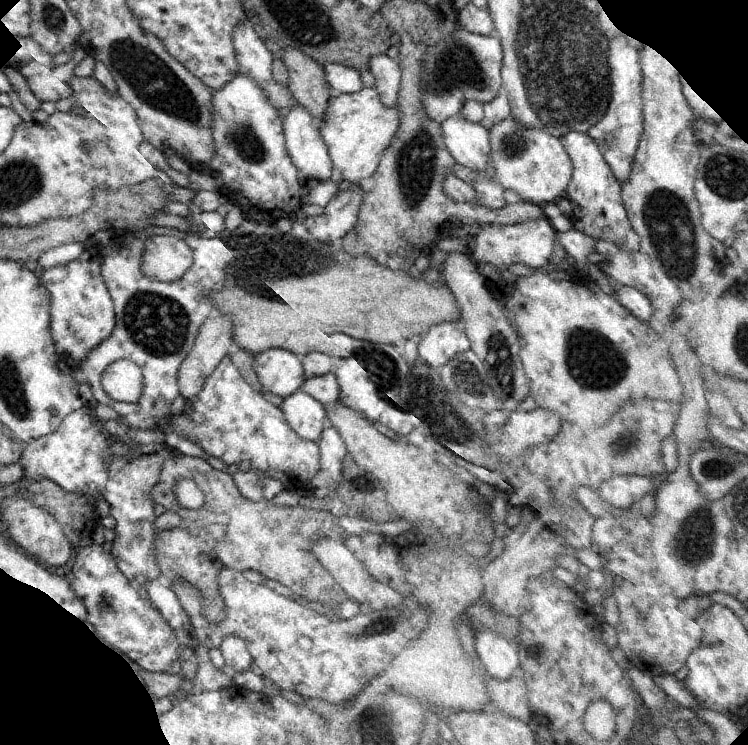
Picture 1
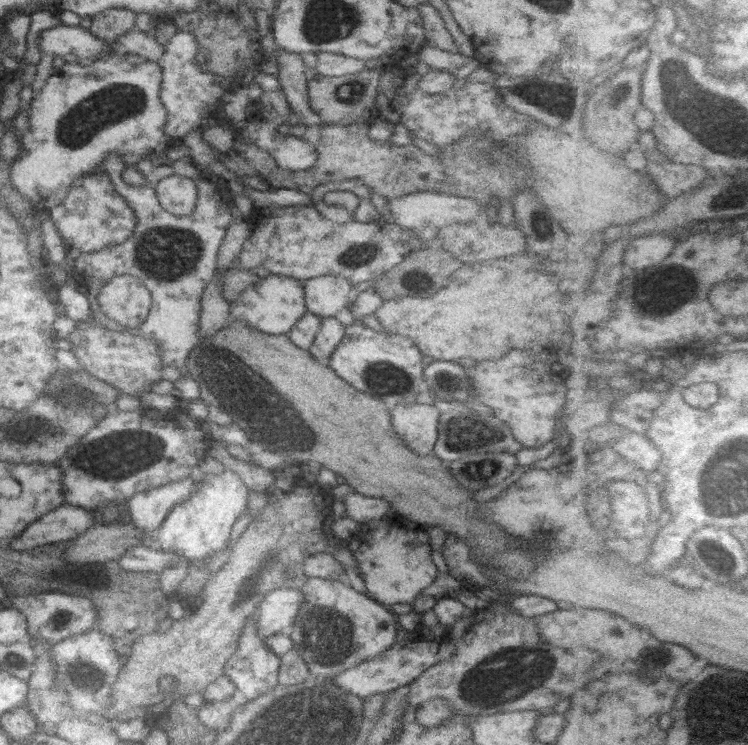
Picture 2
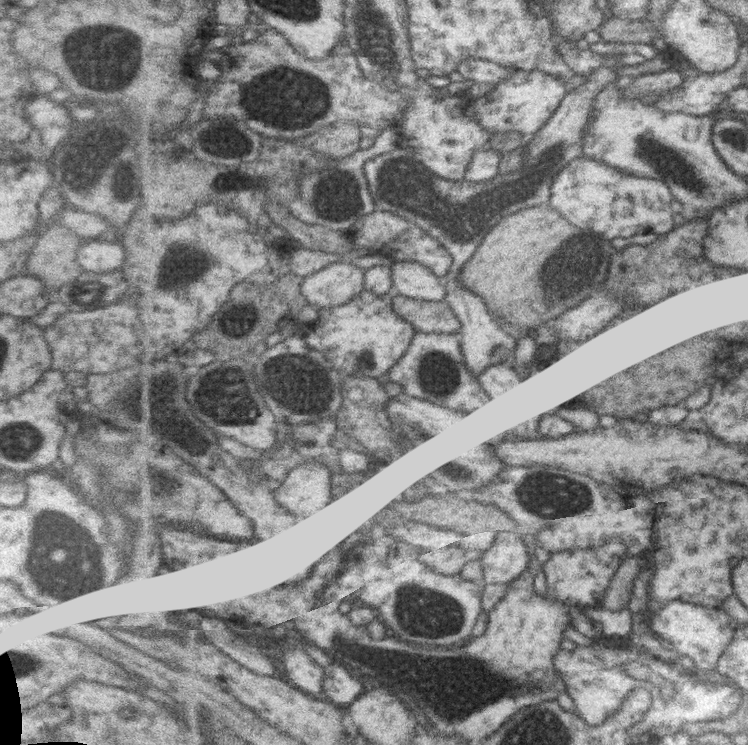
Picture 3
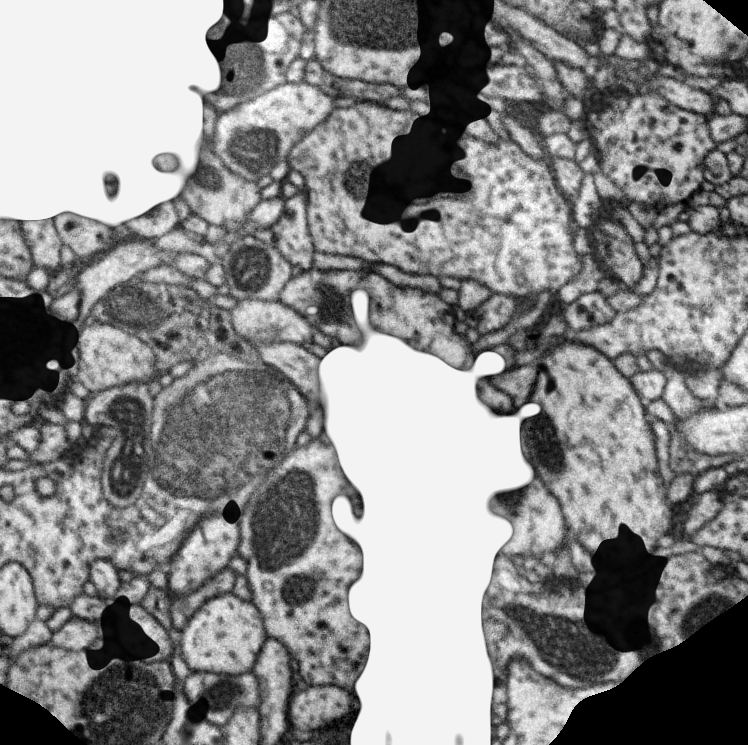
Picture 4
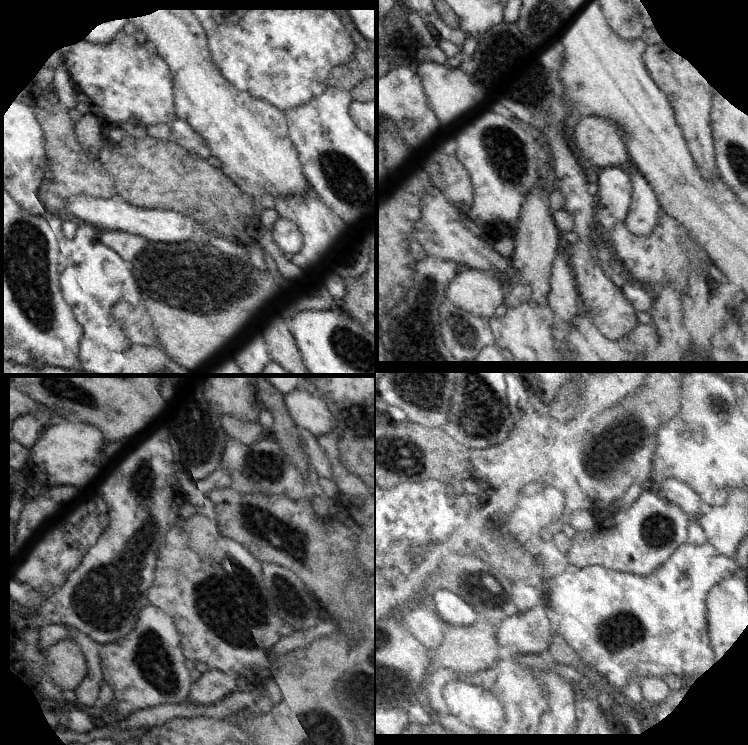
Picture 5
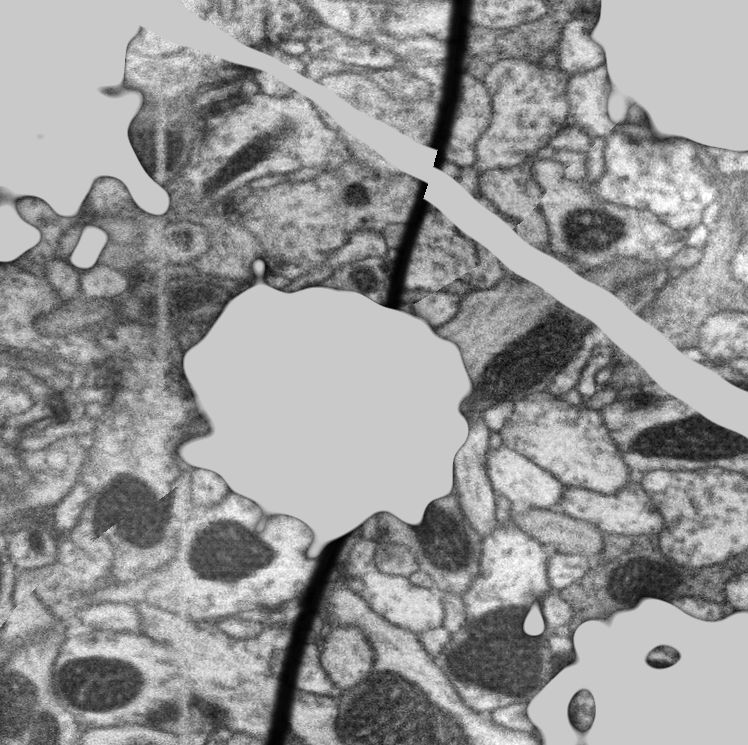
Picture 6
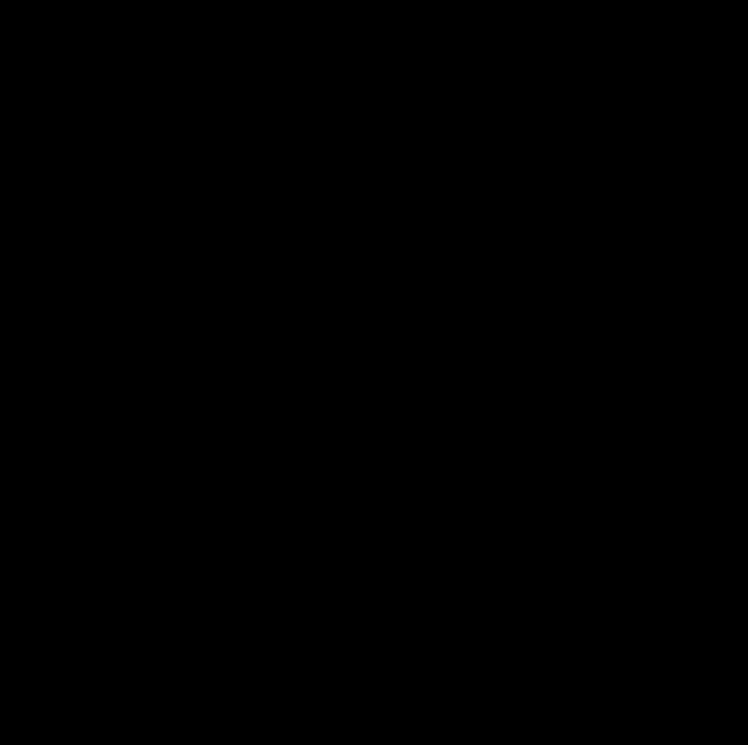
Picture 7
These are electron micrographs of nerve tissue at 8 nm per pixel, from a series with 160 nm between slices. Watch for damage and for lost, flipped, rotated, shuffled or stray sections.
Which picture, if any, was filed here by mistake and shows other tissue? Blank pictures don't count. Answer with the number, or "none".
4

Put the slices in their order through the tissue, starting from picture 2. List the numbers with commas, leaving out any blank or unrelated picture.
2, 1, 6, 5, 3

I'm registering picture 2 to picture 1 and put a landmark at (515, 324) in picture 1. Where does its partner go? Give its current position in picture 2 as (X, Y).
(457, 507)

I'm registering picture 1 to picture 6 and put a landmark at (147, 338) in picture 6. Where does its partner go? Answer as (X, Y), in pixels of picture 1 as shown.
(503, 578)

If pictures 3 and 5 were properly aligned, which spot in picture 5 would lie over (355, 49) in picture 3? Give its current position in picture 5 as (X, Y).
(141, 589)

